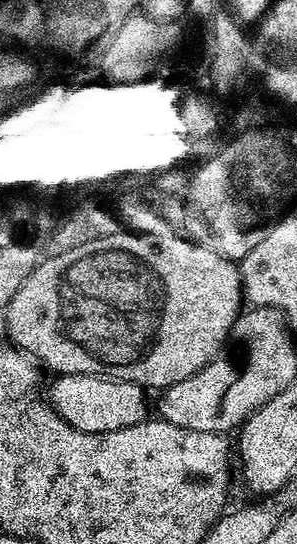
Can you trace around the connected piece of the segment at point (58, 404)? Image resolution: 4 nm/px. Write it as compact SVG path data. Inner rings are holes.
M90 374L57 375L53 380L56 381L52 384L51 406L64 421L78 430L113 432L149 419L149 393L139 384L129 380L112 380L108 376Z

